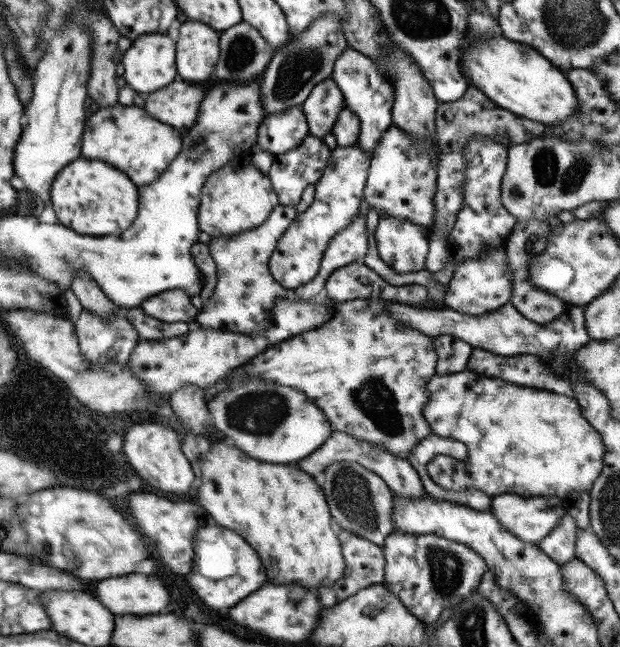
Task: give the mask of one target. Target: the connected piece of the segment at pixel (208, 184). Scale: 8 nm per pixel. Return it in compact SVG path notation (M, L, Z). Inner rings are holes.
M231 158L221 168L210 172L201 188L197 224L210 237L237 234L259 226L278 205L277 195L269 177L255 167L249 158Z

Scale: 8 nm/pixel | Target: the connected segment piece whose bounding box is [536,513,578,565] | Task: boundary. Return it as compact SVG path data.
M569 514L562 519L536 545L553 562L565 564L575 558L576 532L578 531L575 519Z

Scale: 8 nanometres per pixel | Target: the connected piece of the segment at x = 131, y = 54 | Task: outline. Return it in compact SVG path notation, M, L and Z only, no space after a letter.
M155 32L138 36L122 54L119 63L125 68L121 76L126 84L139 94L167 86L177 74L173 64L173 44L171 38Z

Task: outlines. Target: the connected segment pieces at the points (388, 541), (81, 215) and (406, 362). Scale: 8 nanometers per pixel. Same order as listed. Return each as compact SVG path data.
M401 531L389 533L382 544L384 576L382 585L401 601L401 604L422 623L434 623L444 611L457 606L478 587L481 574L486 571L483 559L468 546L446 540L435 534L409 534Z
M83 158L73 160L69 166L65 166L65 170L61 170L61 174L57 174L49 192L57 220L77 234L119 234L131 226L137 214L137 188L123 172L107 166L105 162L89 162Z
M353 299L351 302L337 303L335 307L337 310L335 310L335 314L333 314L331 320L325 321L321 326L309 330L309 332L305 332L305 334L296 334L293 338L289 338L289 340L272 344L271 348L262 350L260 354L257 354L257 356L243 364L243 366L230 372L230 374L227 374L226 378L215 383L213 387L207 388L204 395L205 404L216 392L222 391L227 387L241 386L243 382L249 380L249 377L259 376L259 380L269 380L276 385L285 387L291 386L291 388L305 393L305 396L308 396L310 399L313 398L320 411L326 416L326 421L329 423L329 427L331 427L332 431L344 432L357 440L365 440L370 442L370 444L379 444L383 450L390 452L393 456L396 456L396 458L407 459L412 453L413 447L430 433L429 426L422 415L422 406L425 404L426 398L428 397L425 384L427 384L428 378L431 378L433 373L436 372L435 364L437 364L437 355L435 355L431 342L432 337L425 336L422 332L410 326L405 326L398 322L398 320L394 320L388 313L388 310L386 310L384 304L385 301L379 299Z

